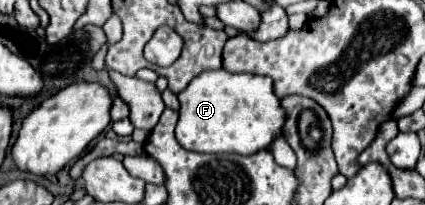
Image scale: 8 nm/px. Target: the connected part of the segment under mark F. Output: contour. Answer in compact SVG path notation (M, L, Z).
M221 68L219 72L201 72L191 84L179 92L179 122L175 128L177 142L185 150L193 152L203 152L203 154L241 154L241 156L251 156L259 150L269 150L273 140L283 134L283 126L287 120L287 112L281 106L281 100L273 92L273 80L267 76L257 76L257 74L239 74L239 72L229 72Z

